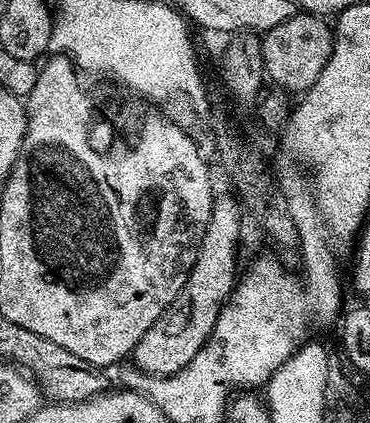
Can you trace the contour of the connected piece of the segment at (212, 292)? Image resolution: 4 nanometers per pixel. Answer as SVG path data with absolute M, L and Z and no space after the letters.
M218 196L214 200L207 231L203 235L201 246L197 248L197 258L193 268L189 270L189 278L183 291L179 291L179 295L175 295L173 302L165 308L163 315L159 315L159 319L155 319L155 323L147 331L147 335L143 335L143 339L139 339L139 343L132 351L132 364L142 373L148 373L151 377L166 377L175 371L183 371L183 367L187 367L187 363L191 363L191 359L195 359L195 355L199 355L199 351L209 340L209 336L213 334L217 317L221 314L221 306L228 301L229 294L233 292L239 281L237 244L241 241L241 219L243 219L241 202L236 196Z

